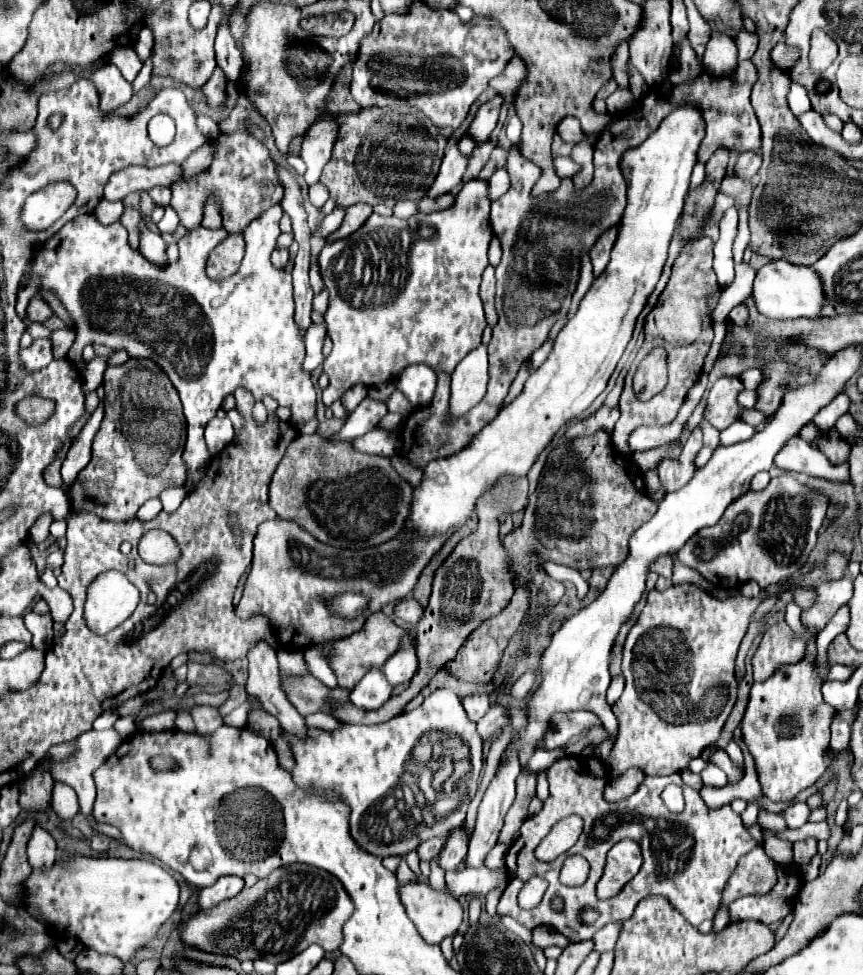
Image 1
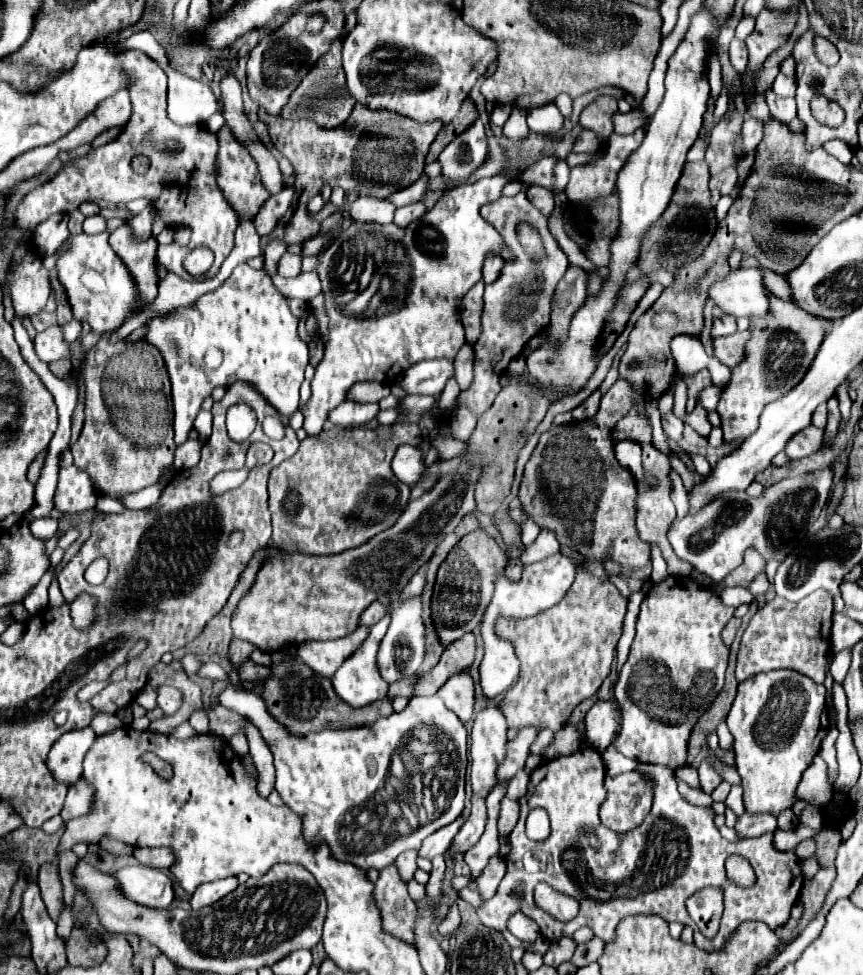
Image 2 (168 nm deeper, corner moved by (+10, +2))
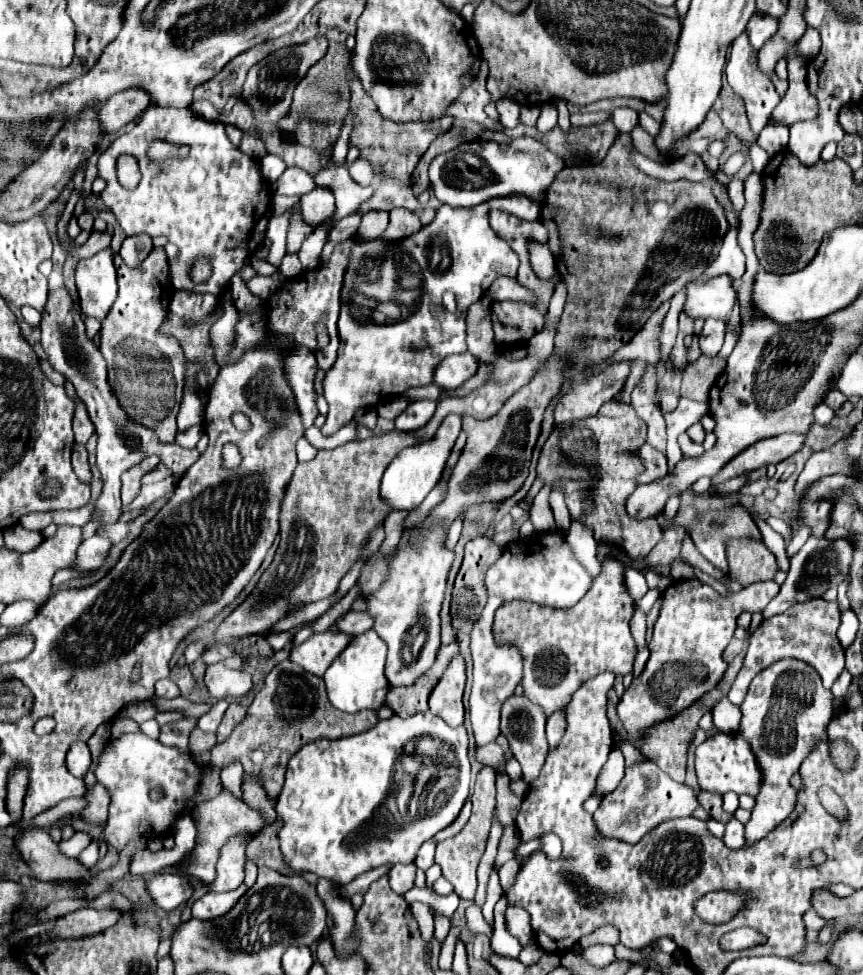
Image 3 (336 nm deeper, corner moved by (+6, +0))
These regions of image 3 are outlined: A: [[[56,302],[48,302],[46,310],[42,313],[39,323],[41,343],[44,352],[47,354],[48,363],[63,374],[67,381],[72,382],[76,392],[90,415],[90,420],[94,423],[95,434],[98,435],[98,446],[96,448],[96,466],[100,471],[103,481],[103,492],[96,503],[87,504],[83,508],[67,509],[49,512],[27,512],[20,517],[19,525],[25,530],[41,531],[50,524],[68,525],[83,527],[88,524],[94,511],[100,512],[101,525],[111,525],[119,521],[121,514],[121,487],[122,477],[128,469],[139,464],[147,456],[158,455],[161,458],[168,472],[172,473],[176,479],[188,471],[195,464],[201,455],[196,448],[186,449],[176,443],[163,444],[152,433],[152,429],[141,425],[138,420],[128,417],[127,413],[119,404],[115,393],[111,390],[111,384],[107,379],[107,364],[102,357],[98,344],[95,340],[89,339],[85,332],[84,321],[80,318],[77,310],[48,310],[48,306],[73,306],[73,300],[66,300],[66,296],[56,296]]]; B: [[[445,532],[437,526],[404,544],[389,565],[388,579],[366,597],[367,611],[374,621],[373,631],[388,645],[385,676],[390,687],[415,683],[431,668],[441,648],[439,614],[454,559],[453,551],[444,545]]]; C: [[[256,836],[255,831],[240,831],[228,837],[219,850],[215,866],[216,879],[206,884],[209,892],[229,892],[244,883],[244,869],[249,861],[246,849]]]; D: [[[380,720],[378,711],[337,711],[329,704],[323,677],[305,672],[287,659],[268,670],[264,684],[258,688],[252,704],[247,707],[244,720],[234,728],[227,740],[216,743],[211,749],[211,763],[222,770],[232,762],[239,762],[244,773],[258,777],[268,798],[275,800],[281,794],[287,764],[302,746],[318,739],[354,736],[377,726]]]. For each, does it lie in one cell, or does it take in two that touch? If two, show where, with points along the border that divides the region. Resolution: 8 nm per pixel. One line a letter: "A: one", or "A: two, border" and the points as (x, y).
A: one
B: one
C: one
D: one

